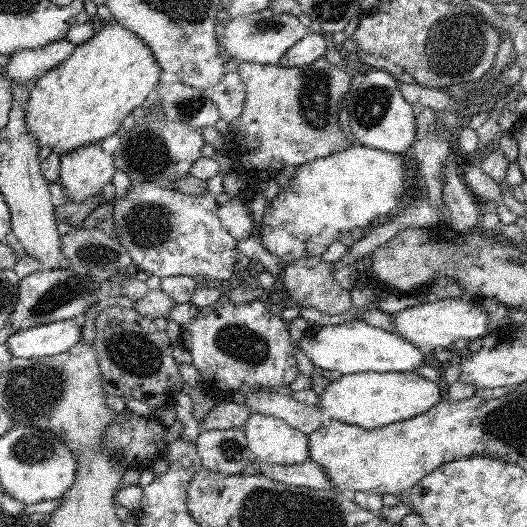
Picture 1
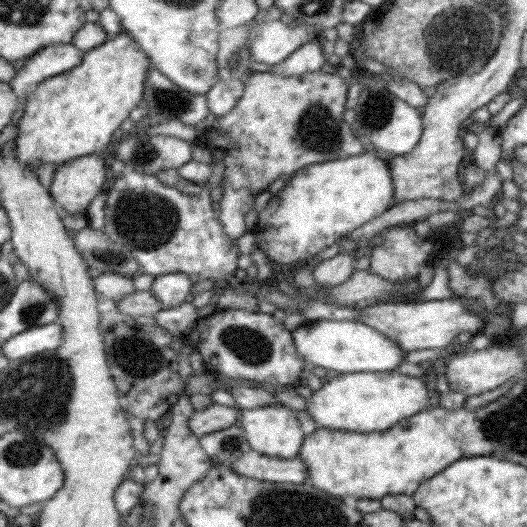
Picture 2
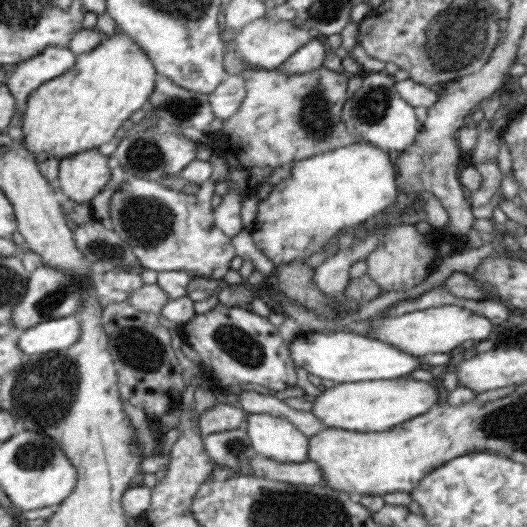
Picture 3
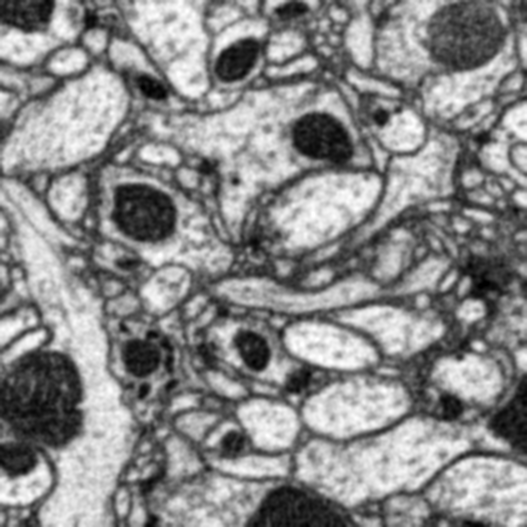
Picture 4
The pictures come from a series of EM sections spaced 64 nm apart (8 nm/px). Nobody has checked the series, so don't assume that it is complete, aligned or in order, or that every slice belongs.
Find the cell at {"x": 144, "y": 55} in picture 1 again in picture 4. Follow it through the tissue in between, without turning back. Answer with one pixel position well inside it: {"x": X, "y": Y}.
{"x": 53, "y": 134}

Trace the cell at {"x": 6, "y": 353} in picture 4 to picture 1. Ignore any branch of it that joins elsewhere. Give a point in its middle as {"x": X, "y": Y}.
{"x": 52, "y": 339}

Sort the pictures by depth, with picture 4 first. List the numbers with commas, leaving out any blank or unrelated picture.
4, 2, 3, 1

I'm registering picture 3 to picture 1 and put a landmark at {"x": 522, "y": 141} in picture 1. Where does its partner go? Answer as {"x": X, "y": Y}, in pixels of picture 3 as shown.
{"x": 519, "y": 141}

